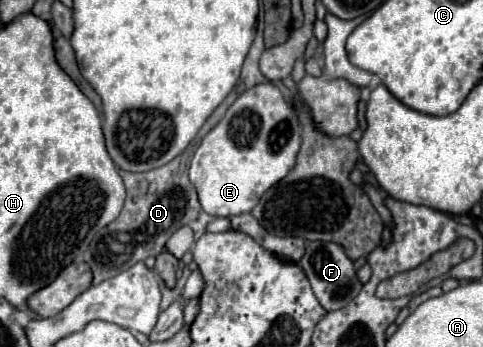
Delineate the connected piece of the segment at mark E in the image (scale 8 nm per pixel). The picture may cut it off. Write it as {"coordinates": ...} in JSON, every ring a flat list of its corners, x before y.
{"coordinates":[[261,82,249,90,245,90,225,112,219,124,201,140,189,168,189,180,197,188,201,208,219,218,237,216,243,212,251,212,261,196,279,180,283,180,289,170,297,162,297,152,301,146,301,128,297,116,283,98,281,90,273,82]]}

